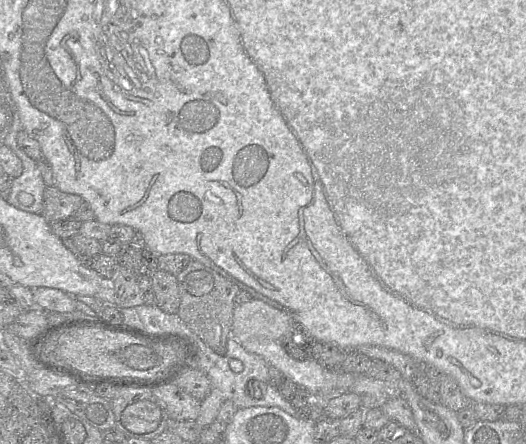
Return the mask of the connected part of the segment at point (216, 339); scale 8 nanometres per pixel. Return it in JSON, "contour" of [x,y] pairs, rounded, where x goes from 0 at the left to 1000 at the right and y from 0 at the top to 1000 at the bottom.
{"contour":[[[365,586],[335,619],[342,660],[337,707],[354,734],[392,777],[416,797],[430,793],[430,777],[441,757],[447,667],[456,649],[380,588]]]}

